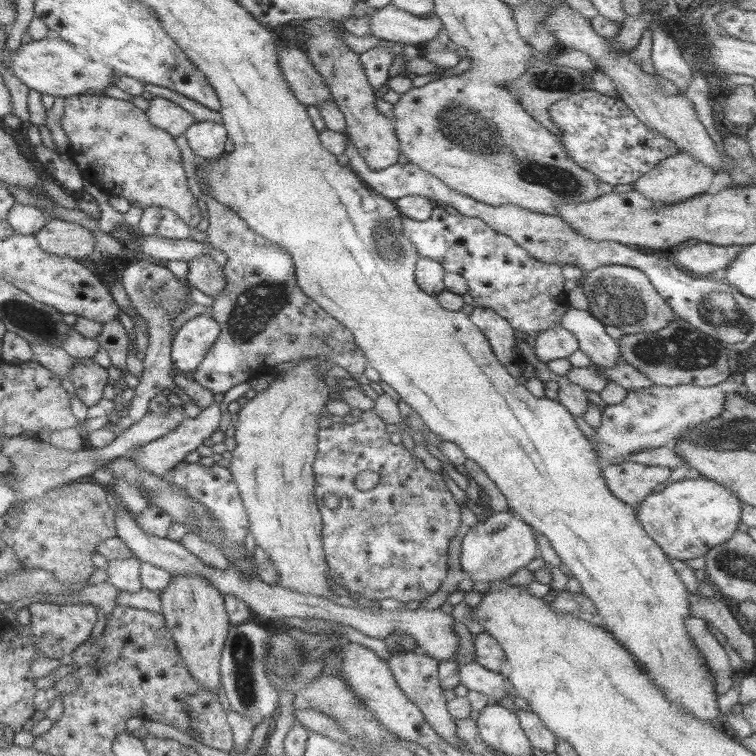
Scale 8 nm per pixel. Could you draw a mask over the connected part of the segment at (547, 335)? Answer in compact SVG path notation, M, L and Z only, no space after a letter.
M562 326L542 331L536 338L536 356L544 363L568 359L577 350L579 350L578 339Z

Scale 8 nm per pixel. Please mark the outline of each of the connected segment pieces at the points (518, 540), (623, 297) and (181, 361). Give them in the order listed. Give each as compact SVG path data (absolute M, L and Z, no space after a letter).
M511 510L493 512L485 521L468 530L461 542L460 566L473 581L488 584L491 580L507 579L538 557L533 527Z
M621 264L599 266L577 281L588 298L587 311L605 326L616 326L626 334L656 332L675 319L672 307L658 294L650 279L637 268Z
M210 313L188 320L173 336L170 358L178 372L196 372L220 335L220 325Z

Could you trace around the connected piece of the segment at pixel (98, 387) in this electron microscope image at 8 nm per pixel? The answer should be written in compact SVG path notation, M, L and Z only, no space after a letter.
M74 359L70 380L74 394L86 405L96 406L103 398L103 390L110 382L108 370L94 363L93 359Z

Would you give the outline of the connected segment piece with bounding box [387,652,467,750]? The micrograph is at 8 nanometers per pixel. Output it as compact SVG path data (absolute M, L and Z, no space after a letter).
M390 652L390 660L387 661L389 669L394 675L396 684L404 691L404 694L421 711L426 722L448 743L460 750L467 750L467 746L459 739L456 723L447 708L443 688L439 685L437 668L439 660L426 654L415 652Z

